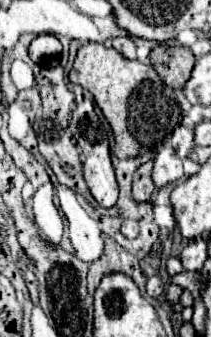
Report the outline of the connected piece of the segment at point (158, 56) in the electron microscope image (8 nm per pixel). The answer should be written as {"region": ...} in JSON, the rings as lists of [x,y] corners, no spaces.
{"region":[[[156,46],[150,52],[150,60],[154,70],[160,74],[166,86],[178,90],[182,88],[190,72],[194,68],[194,54],[188,48],[174,48],[174,46]]]}

